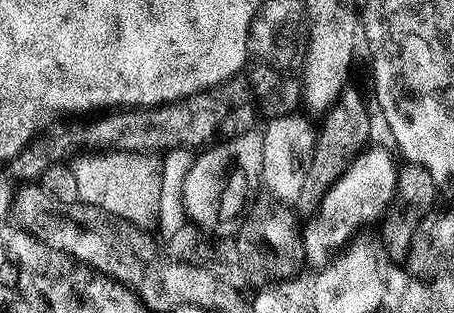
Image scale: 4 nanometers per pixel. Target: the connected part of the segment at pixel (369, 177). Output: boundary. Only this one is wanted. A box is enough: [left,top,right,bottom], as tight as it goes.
[316,148,398,247]

